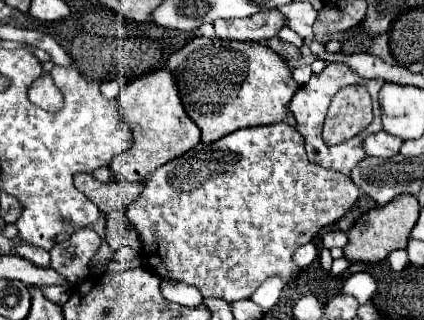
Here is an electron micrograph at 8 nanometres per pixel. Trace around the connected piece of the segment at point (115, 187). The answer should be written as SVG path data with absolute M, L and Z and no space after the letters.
M76 174L74 176L74 184L78 186L78 190L92 200L104 214L106 214L106 240L112 246L112 250L118 250L120 246L132 246L134 250L142 250L142 242L138 240L138 232L136 228L130 224L126 210L128 206L138 198L138 194L142 192L142 184L126 184L126 182L118 182L118 180L110 180L110 182L100 182L96 178L92 178L90 174Z

